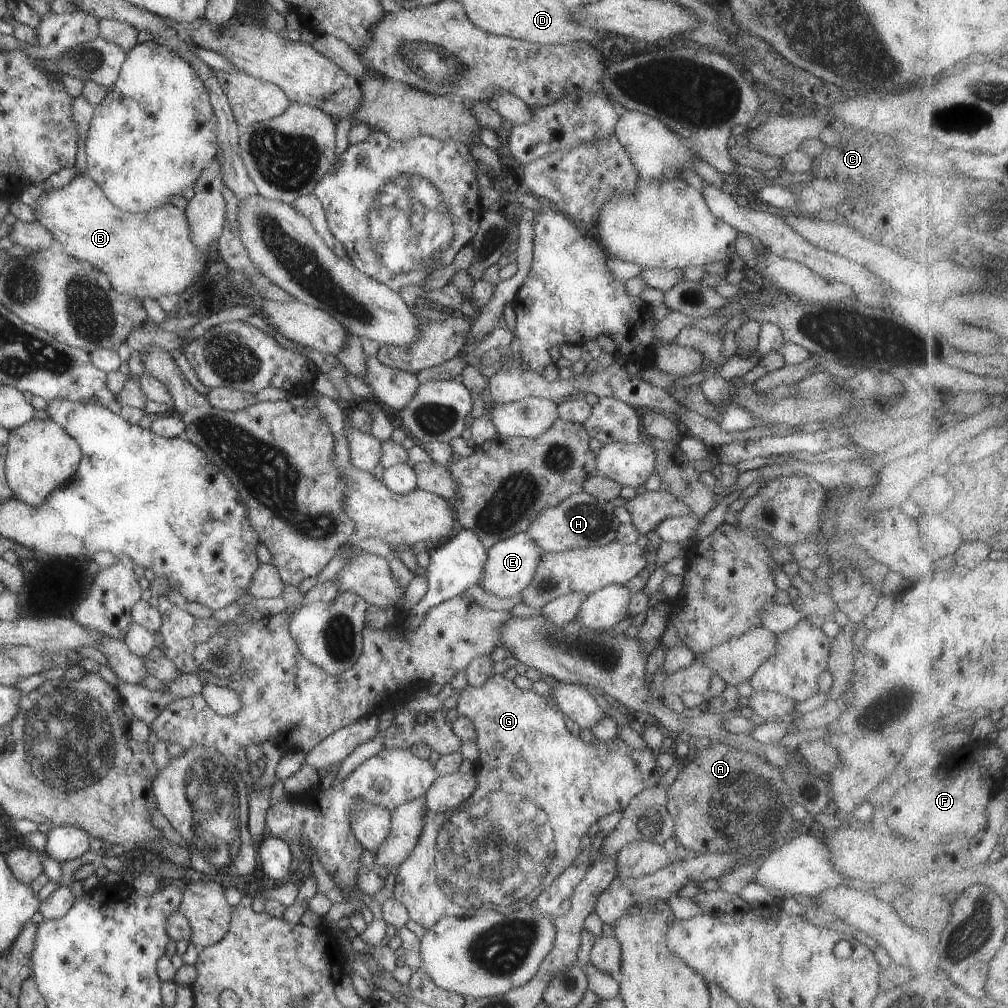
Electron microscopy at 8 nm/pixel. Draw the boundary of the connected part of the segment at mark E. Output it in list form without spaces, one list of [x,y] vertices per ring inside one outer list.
[[[525,532],[501,539],[486,550],[482,577],[477,585],[499,598],[519,594],[523,588],[529,586],[541,553],[542,550]]]

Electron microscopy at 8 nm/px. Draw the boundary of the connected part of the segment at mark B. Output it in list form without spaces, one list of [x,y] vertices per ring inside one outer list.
[[[76,175],[74,176],[68,184],[61,186],[61,188],[47,189],[41,196],[35,201],[33,210],[34,220],[37,221],[41,226],[44,226],[48,233],[53,237],[55,242],[55,248],[63,251],[67,256],[84,260],[98,268],[107,278],[109,279],[111,288],[114,291],[117,291],[121,294],[128,294],[133,298],[138,298],[143,300],[144,298],[151,297],[155,299],[161,294],[165,295],[175,295],[179,294],[183,289],[190,287],[192,282],[205,270],[208,262],[211,259],[211,256],[214,256],[212,253],[208,257],[203,257],[202,252],[192,243],[190,239],[190,230],[188,224],[186,223],[186,218],[184,211],[178,209],[175,206],[172,206],[170,203],[165,203],[160,207],[155,207],[147,212],[142,213],[132,213],[129,211],[120,211],[114,204],[111,204],[107,197],[103,194],[103,191],[99,188],[99,185],[96,185],[87,175]]]

